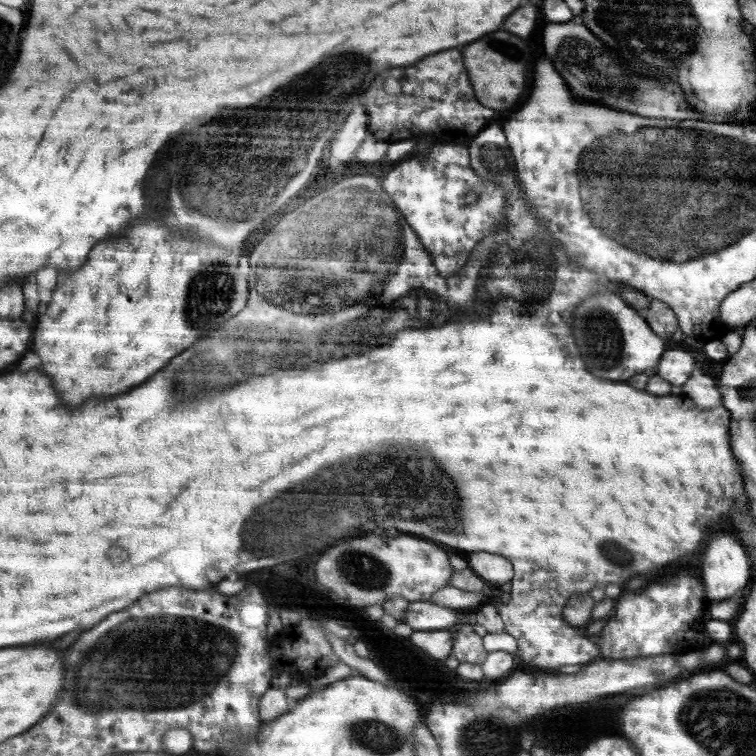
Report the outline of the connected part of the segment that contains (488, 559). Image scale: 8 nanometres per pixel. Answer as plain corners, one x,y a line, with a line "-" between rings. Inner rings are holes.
474,552
468,556
468,566
484,580
492,580
496,584
508,584
514,576
512,564
504,556
494,556
488,552

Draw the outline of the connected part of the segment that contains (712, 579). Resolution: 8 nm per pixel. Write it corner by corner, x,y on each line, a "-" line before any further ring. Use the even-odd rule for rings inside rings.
722,532
710,536
702,566
702,578
710,601
727,601
746,588
751,582
750,559
734,538

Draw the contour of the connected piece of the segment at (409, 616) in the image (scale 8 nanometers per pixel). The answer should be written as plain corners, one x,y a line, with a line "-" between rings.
427,602
410,603
406,610
406,624
414,631
452,629
462,621
462,611
437,606

